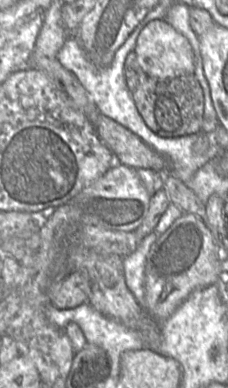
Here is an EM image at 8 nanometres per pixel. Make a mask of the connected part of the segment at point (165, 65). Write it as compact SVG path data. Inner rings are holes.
M164 19L154 20L143 28L137 38L134 53L142 70L153 78L171 79L193 74L195 70L194 52L189 41Z

